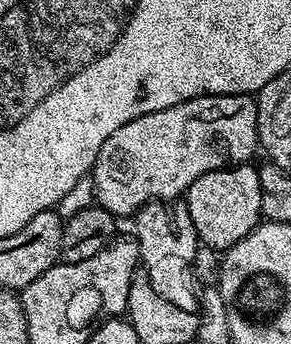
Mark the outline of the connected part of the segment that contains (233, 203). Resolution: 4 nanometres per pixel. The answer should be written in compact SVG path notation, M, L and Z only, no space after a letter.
M244 163L209 171L188 187L185 200L189 219L193 219L195 235L200 242L220 251L231 249L253 232L263 216L258 168L254 164Z

